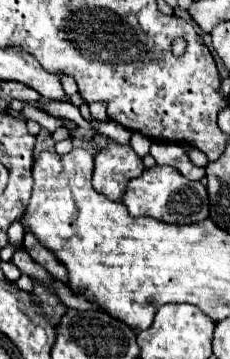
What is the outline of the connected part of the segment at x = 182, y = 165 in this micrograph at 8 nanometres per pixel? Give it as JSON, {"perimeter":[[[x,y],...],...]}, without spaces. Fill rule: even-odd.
{"perimeter":[[[155,142],[151,146],[151,154],[159,166],[173,166],[175,170],[179,170],[185,178],[189,178],[191,181],[199,181],[205,176],[205,170],[193,166],[193,162],[185,154],[185,150],[177,144],[157,144]]]}

